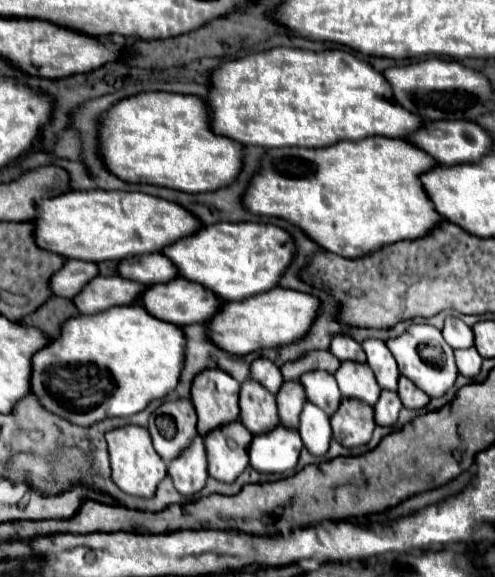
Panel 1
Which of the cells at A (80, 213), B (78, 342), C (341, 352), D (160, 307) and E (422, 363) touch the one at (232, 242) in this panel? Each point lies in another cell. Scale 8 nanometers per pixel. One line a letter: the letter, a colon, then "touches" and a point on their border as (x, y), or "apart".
A: touches (183, 237)
B: apart
C: apart
D: touches (203, 286)
E: apart

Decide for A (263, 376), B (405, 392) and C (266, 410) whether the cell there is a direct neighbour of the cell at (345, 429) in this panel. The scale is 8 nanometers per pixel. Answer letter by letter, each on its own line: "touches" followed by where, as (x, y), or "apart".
A: apart
B: apart
C: apart

